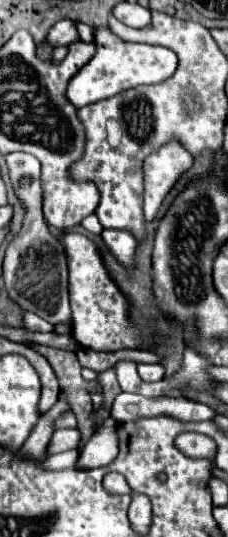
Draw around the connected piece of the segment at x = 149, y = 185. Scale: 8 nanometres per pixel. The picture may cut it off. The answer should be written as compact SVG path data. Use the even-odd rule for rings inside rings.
M164 143L160 151L154 151L144 161L144 217L146 221L156 219L166 193L174 187L180 173L192 167L192 155L184 151L182 143Z

